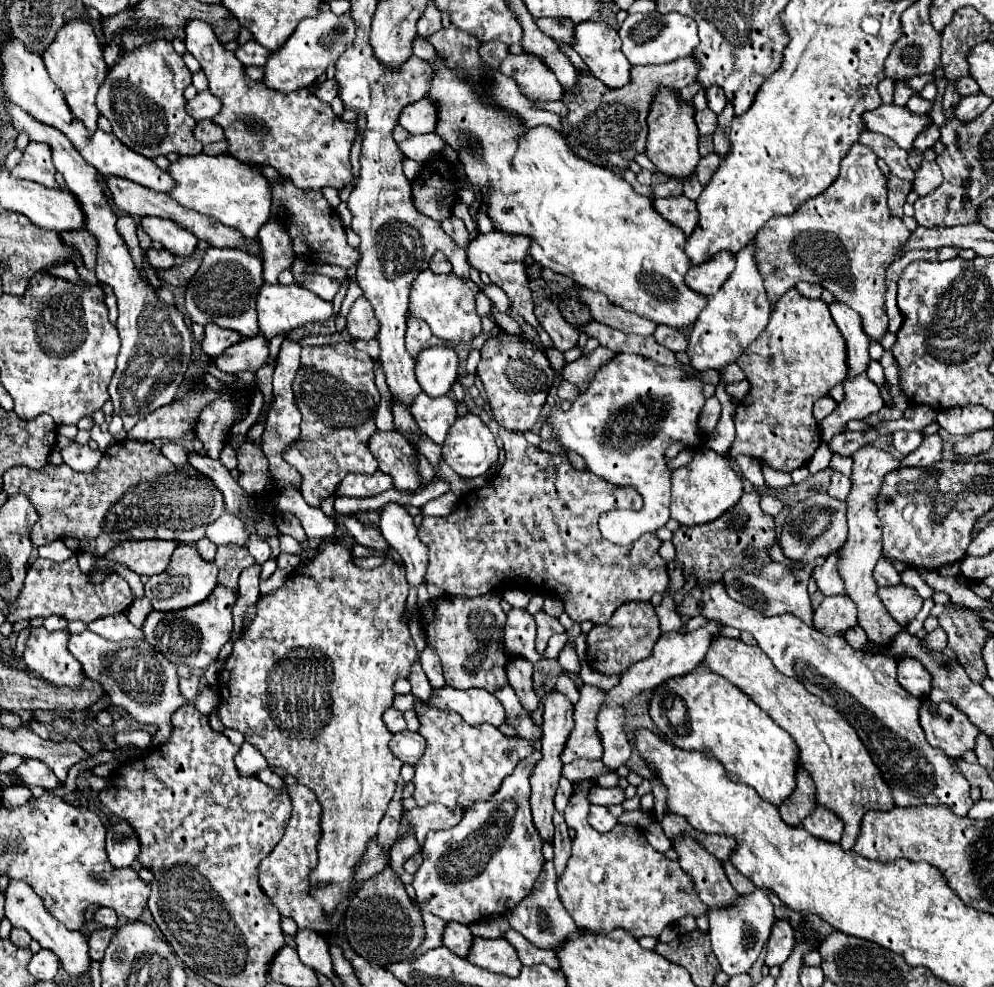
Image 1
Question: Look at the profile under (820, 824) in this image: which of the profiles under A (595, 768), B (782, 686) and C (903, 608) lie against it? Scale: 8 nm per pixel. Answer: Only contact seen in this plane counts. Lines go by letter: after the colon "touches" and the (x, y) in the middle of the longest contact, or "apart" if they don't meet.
A: apart
B: touches (837, 816)
C: apart

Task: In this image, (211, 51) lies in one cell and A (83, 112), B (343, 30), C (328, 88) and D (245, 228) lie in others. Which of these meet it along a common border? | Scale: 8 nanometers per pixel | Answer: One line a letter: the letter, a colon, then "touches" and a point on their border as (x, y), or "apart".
A: apart
B: touches (279, 91)
C: touches (317, 97)
D: touches (243, 161)

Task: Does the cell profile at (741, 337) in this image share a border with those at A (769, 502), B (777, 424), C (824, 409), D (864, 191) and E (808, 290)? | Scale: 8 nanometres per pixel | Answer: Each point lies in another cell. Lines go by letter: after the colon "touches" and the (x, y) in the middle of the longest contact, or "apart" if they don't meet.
A: apart
B: touches (757, 335)
C: apart
D: touches (760, 274)
E: apart

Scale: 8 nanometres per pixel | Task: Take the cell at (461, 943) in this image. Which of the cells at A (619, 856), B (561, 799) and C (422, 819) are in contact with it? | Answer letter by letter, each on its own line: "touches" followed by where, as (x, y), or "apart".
A: apart
B: apart
C: apart

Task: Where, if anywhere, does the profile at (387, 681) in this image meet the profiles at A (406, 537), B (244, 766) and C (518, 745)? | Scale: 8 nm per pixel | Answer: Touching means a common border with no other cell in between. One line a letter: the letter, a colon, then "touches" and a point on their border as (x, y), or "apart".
A: touches (405, 577)
B: touches (259, 752)
C: touches (410, 666)

